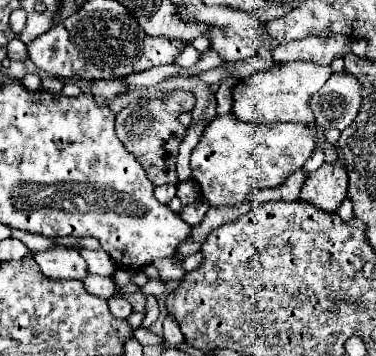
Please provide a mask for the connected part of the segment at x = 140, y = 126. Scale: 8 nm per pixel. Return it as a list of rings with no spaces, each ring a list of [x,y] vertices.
[[[174,91],[174,93],[164,93],[164,99],[144,99],[138,101],[126,109],[122,109],[116,115],[116,135],[124,143],[124,147],[140,161],[142,169],[146,171],[148,179],[154,185],[166,185],[178,183],[176,175],[176,155],[178,155],[178,145],[184,139],[186,127],[180,125],[178,117],[184,111],[190,111],[194,107],[194,97],[186,91]]]

